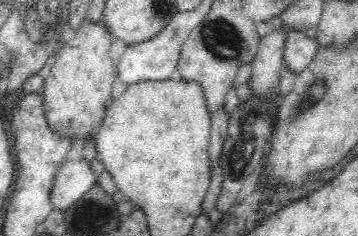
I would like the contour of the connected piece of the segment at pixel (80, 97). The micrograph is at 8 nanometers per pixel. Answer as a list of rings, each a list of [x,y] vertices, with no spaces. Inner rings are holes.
[[[86,21],[75,33],[54,56],[43,85],[44,113],[50,130],[70,136],[72,141],[73,138],[94,137],[92,131],[102,123],[112,101],[111,89],[117,73],[111,57],[113,36],[102,21]]]

